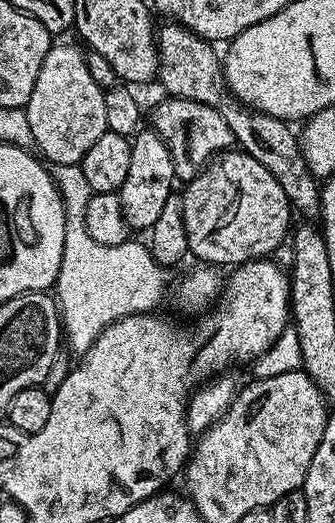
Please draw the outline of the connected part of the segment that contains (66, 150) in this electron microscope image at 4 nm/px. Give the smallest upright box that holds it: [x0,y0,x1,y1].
[23,43,107,169]

